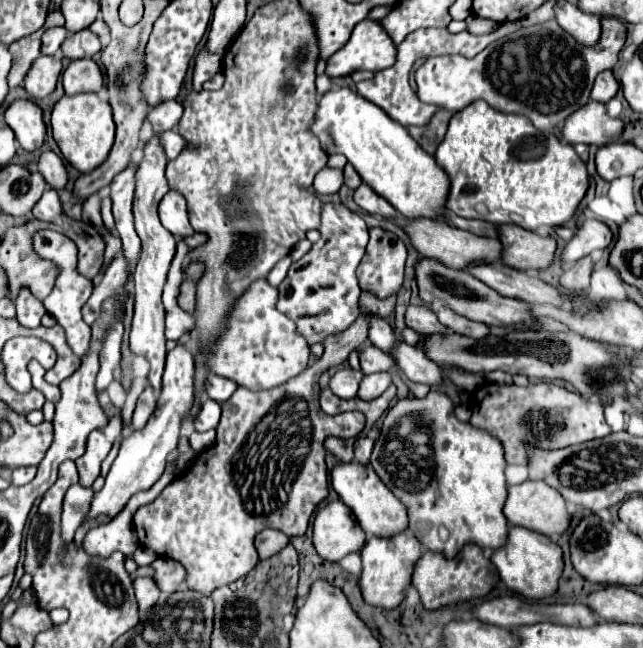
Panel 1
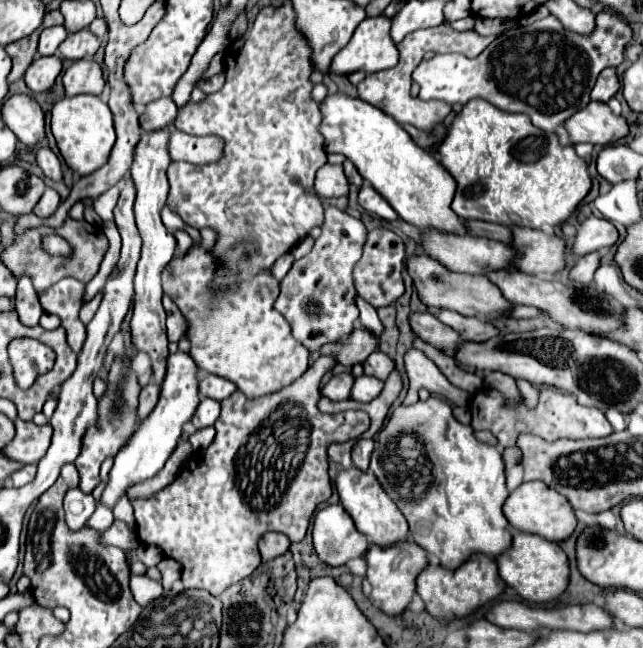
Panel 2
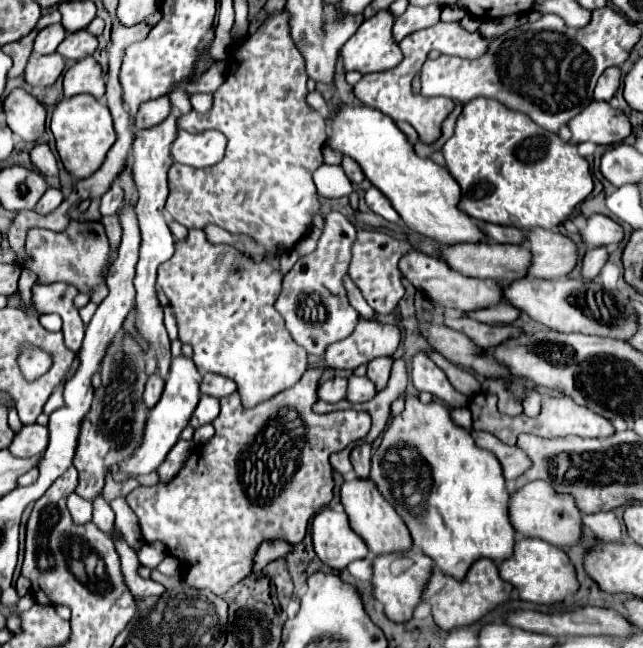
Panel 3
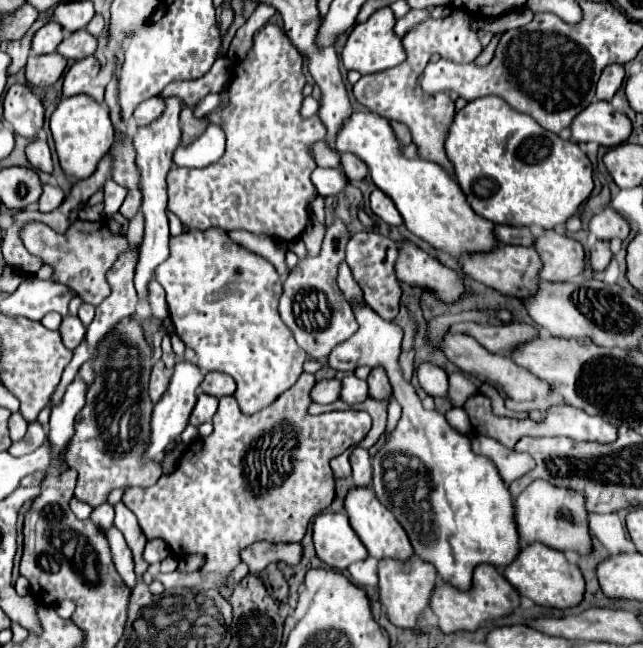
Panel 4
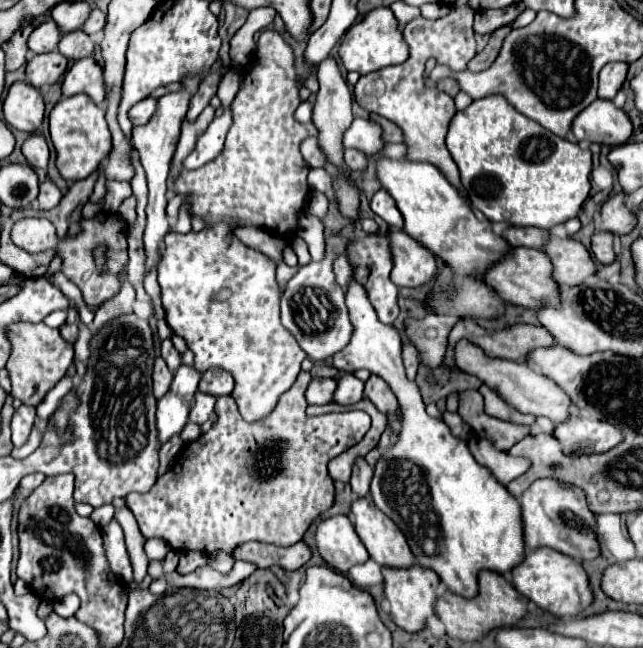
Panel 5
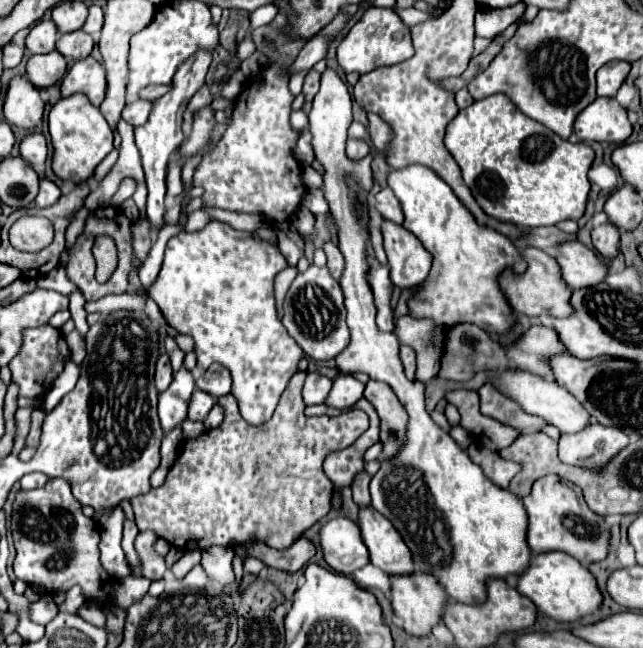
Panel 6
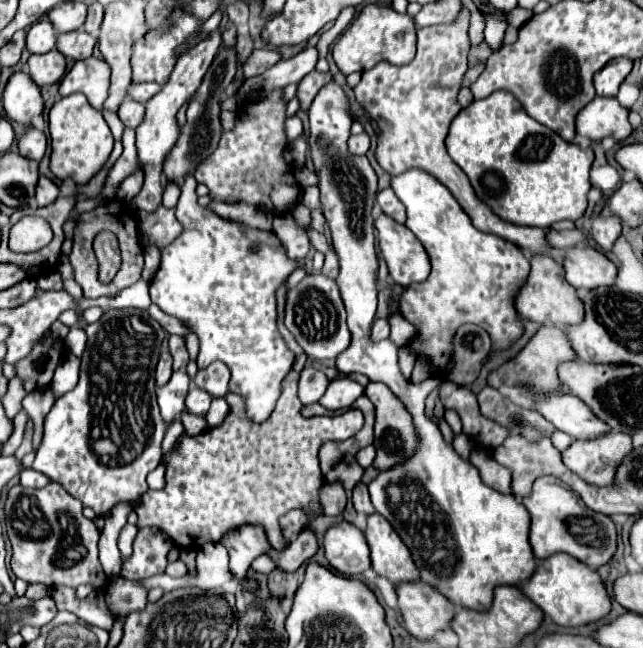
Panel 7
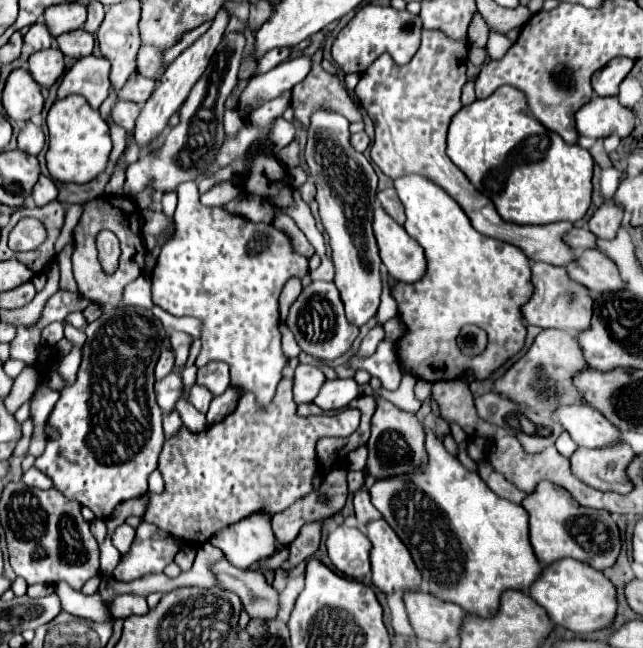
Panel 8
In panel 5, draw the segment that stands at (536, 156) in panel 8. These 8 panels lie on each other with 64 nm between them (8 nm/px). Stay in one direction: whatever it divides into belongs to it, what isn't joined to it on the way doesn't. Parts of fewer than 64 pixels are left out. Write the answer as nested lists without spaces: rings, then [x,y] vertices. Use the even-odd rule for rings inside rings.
[[[498,94],[474,100],[466,110],[456,112],[450,122],[446,146],[460,170],[462,186],[468,192],[466,198],[470,200],[472,208],[482,212],[490,222],[508,222],[512,226],[536,226],[548,230],[570,218],[576,218],[590,194],[590,150],[582,150],[578,144],[548,132],[538,122],[512,108]]]

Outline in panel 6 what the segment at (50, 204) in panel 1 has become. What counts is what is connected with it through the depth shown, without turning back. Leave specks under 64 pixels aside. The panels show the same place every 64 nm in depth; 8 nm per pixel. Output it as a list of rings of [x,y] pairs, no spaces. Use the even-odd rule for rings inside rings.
[[[42,180],[40,182],[40,194],[36,196],[36,206],[38,208],[48,208],[48,206],[54,206],[60,198],[60,188],[50,182],[50,180]]]

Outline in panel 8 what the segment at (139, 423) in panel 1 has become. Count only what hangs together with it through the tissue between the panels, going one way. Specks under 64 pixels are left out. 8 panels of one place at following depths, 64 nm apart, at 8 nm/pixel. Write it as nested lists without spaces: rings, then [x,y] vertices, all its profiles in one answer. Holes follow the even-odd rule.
[[[164,350],[164,352],[160,354],[158,364],[156,364],[156,380],[166,378],[166,376],[172,372],[172,368],[174,368],[174,356],[172,356],[170,350]]]

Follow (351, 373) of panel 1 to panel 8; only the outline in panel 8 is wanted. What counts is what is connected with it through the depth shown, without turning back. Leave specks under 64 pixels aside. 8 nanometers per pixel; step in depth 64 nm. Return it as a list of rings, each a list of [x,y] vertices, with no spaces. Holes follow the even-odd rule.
[[[298,364],[296,374],[294,374],[294,400],[296,400],[296,404],[314,402],[314,398],[318,396],[324,382],[326,382],[326,376],[322,374],[320,368]]]

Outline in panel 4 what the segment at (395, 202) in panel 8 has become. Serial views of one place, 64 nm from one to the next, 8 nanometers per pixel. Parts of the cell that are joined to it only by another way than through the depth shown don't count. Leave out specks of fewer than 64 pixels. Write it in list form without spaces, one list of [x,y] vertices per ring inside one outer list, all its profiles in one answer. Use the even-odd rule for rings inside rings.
[[[378,188],[370,194],[370,208],[386,224],[392,224],[392,226],[400,226],[402,224],[400,212],[396,212],[396,206],[392,204],[392,200],[382,190],[378,190]]]

